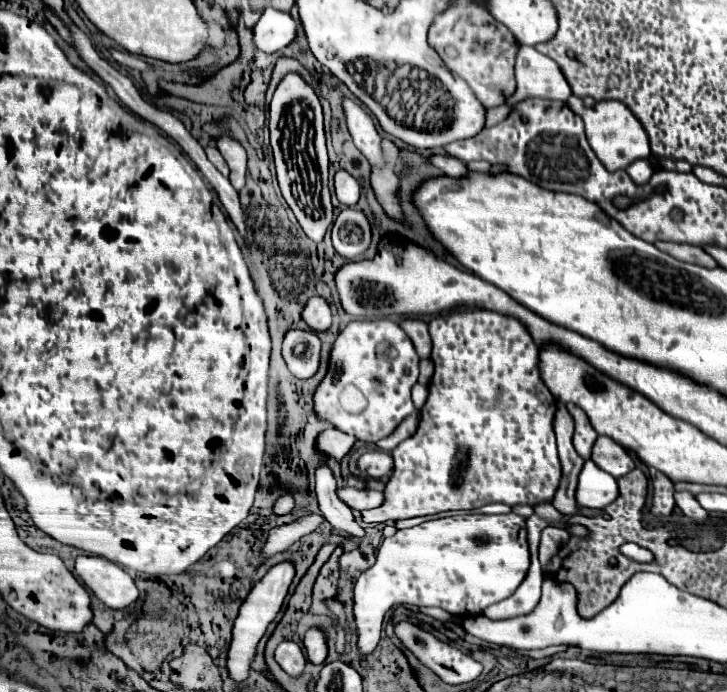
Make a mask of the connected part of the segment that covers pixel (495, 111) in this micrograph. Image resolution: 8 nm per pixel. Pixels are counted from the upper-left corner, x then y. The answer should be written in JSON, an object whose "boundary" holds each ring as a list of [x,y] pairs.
{"boundary":[[[500,106],[500,108],[492,108],[486,112],[486,126],[494,126],[498,122],[502,122],[504,118],[508,118],[508,114],[512,112],[512,106]]]}

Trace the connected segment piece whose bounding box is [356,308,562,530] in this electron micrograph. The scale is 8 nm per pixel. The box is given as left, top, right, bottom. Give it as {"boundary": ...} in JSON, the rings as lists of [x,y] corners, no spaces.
{"boundary":[[[468,308],[436,316],[430,322],[430,336],[434,344],[432,362],[436,370],[430,380],[430,396],[420,412],[420,426],[414,436],[392,450],[394,472],[384,488],[384,506],[356,516],[364,530],[414,516],[472,510],[488,502],[536,506],[552,500],[560,484],[562,468],[552,430],[556,400],[548,394],[544,382],[540,382],[540,374],[536,370],[538,346],[526,326],[512,316]]]}

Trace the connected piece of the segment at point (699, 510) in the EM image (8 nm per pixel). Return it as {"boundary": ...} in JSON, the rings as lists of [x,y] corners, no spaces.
{"boundary":[[[676,492],[676,494],[674,494],[674,500],[676,500],[676,504],[680,506],[682,514],[684,514],[690,522],[694,522],[694,524],[704,524],[704,522],[708,520],[708,512],[698,504],[698,500],[694,498],[694,494],[690,494],[690,492]]]}

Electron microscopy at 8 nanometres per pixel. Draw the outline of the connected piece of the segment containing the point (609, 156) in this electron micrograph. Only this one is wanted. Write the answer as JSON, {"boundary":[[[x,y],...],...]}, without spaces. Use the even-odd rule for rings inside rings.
{"boundary":[[[570,96],[568,106],[582,118],[586,126],[588,142],[608,170],[614,172],[614,170],[626,168],[628,162],[642,158],[642,136],[648,136],[648,134],[644,126],[640,124],[640,120],[632,114],[632,110],[628,110],[622,102],[602,100],[602,102],[596,102],[592,108],[586,108],[578,96]]]}

